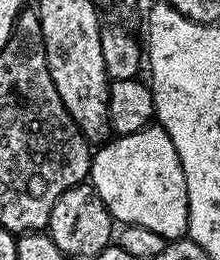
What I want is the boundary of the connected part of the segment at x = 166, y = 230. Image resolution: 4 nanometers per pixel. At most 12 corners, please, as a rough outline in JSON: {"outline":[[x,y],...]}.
{"outline":[[157,123],[100,144],[89,184],[116,222],[179,239],[185,171]]}

